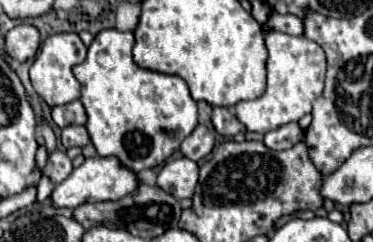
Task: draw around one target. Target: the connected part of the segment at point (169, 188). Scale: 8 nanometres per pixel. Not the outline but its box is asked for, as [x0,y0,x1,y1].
[157,157,199,199]

